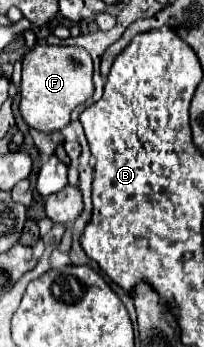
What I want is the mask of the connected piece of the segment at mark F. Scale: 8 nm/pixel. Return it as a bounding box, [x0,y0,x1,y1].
[21,44,93,132]

